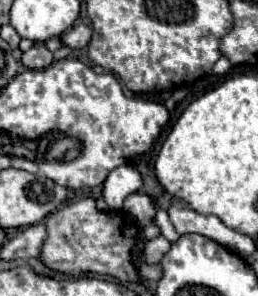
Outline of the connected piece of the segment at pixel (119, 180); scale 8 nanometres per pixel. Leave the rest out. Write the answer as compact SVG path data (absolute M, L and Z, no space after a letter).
M124 164L108 174L108 178L102 184L102 196L110 212L120 212L124 198L138 192L140 188L142 188L140 172L134 166Z

